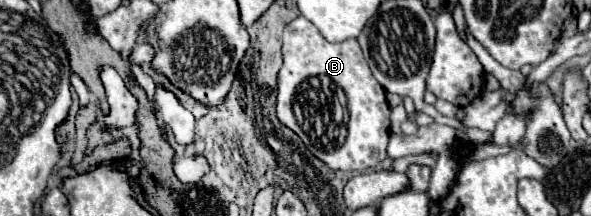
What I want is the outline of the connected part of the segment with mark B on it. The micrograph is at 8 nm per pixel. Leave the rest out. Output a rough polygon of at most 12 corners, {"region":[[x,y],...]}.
{"region":[[284,27],[276,115],[330,169],[386,159],[390,107],[356,39]]}

